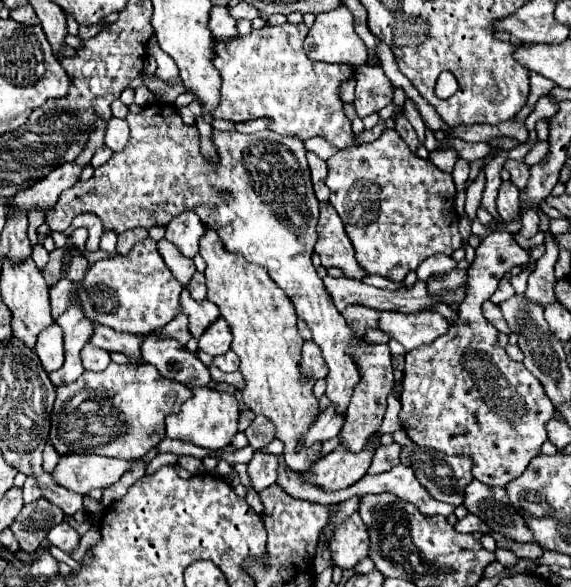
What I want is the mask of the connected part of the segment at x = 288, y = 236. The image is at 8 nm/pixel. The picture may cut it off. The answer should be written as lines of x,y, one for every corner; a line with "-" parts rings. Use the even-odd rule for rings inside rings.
151,102
143,108
139,114
127,114
127,124
131,128
131,138
127,146
113,154
105,164
101,164
91,180
79,180
73,188
63,192
59,196
55,208
47,212
45,224
51,232
65,232
73,218
81,212
93,212
103,220
105,230
125,232
129,228
151,228
151,226
167,226
171,218
175,218
183,210
193,210
201,222
215,228
229,252
243,254
249,262
255,262
263,266
269,276
279,284
279,288
291,298
295,312
299,318
305,320
309,326
315,344
323,352
323,360
329,366
327,372
327,398
337,406
335,410
345,416
347,404
351,402
351,392
355,390
355,384
359,384
359,368
355,368
355,360
351,360
351,354
347,348
351,346
363,346
365,340
359,340
349,330
349,324
343,320
341,312
331,304
331,296
325,290
323,280
317,276
315,266
311,264
313,246
317,242
317,220
319,220
319,202
315,200
313,188
311,188
311,176
309,166
305,158
305,148
301,140
295,140
295,136
279,136
277,132
263,130
259,134
241,134
237,130
233,132
215,132
213,140
217,146
217,152
221,156
221,166
211,168
203,160
199,152
199,134
195,126
183,124
177,110
173,110
171,104
165,102
-
219,192
231,192
233,200
221,200

